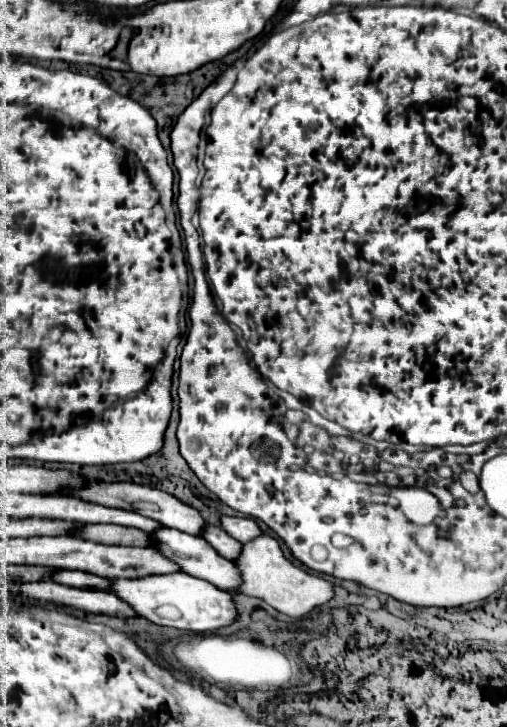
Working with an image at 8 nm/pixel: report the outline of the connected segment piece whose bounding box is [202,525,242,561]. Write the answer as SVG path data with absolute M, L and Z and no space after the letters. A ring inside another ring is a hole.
M206 525L204 531L202 531L202 537L224 557L224 559L230 559L234 561L234 555L238 555L242 543L238 543L236 539L232 539L222 527L216 527L216 525Z

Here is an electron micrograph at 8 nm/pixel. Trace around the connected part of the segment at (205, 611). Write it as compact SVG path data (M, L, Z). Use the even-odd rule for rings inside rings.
M182 571L166 575L146 575L140 579L110 579L110 593L128 603L136 615L164 627L174 627L192 633L212 633L230 625L236 619L232 595L220 591L208 581L196 579Z

